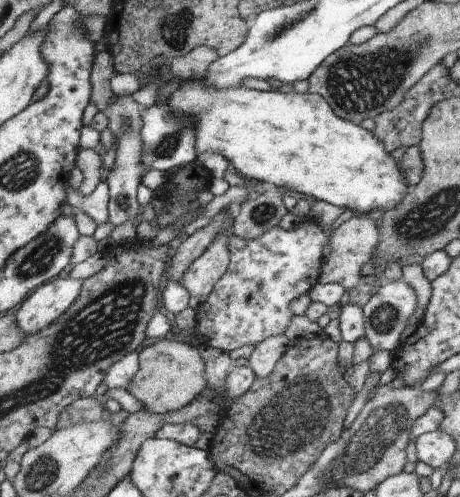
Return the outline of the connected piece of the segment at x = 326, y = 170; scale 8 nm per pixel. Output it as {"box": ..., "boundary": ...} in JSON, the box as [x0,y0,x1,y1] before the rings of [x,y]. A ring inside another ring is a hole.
{"box":[176,78,409,214],"boundary":[[[204,78],[182,79],[184,85],[176,95],[178,114],[197,120],[197,150],[199,155],[214,152],[230,160],[234,169],[247,180],[259,185],[282,186],[350,209],[368,214],[372,209],[390,209],[404,200],[409,186],[401,175],[401,166],[393,161],[384,143],[370,130],[338,117],[323,95],[294,90],[288,93],[262,91],[246,85],[239,88],[209,88]]]}

